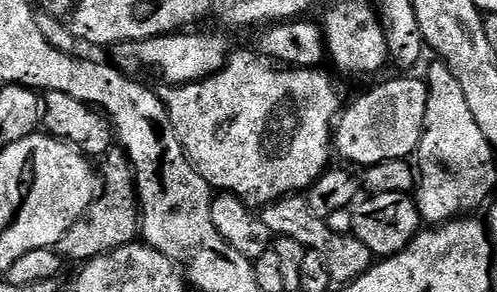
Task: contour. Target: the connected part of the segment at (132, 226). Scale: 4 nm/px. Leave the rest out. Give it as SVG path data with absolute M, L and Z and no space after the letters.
M117 144L113 145L103 157L107 159L107 176L103 179L97 198L85 213L89 218L87 224L75 228L77 230L77 264L84 264L93 258L110 254L112 250L128 246L130 242L136 242L139 238L139 199L135 193L133 165L129 162L129 157L125 155L124 150Z

